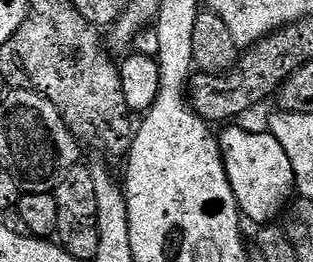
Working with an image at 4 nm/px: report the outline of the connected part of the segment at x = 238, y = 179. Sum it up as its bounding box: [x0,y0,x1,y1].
[218,124,296,224]

